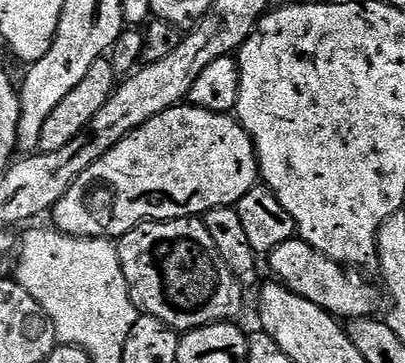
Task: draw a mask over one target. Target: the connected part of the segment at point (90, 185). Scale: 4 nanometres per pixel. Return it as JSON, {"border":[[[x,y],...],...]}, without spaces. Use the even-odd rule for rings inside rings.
{"border":[[[181,103],[154,115],[154,119],[142,123],[142,127],[138,127],[130,135],[126,135],[110,151],[106,151],[106,155],[102,155],[102,159],[98,159],[93,165],[86,167],[86,171],[82,171],[82,175],[78,175],[78,179],[74,179],[70,191],[66,191],[66,195],[62,195],[62,199],[58,199],[58,203],[51,209],[50,218],[52,217],[53,221],[51,221],[51,224],[59,232],[68,233],[71,237],[119,239],[125,237],[131,229],[143,225],[146,221],[173,221],[183,217],[200,217],[214,207],[226,207],[227,205],[234,207],[240,202],[242,195],[246,195],[251,189],[257,188],[259,175],[260,164],[256,162],[256,148],[252,146],[252,137],[241,127],[235,116],[206,111],[197,105]]]}

